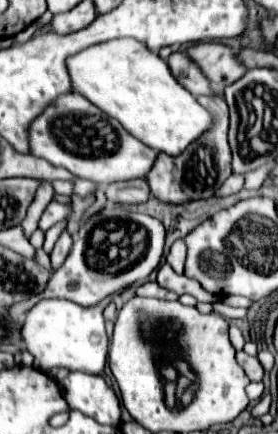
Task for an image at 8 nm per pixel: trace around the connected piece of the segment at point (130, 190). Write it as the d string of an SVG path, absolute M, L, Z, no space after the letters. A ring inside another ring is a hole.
M127 180L127 182L113 182L105 188L105 196L109 202L117 204L145 204L151 196L147 180Z

